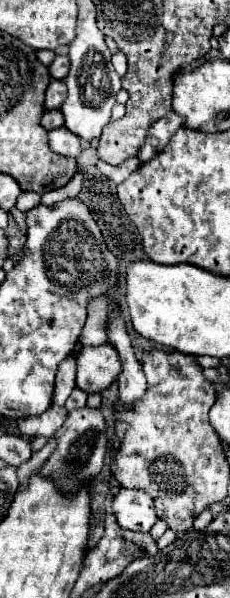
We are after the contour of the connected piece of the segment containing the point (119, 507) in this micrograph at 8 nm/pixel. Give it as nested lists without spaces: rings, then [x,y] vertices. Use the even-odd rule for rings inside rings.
[[[121,489],[113,499],[113,513],[117,523],[129,531],[149,531],[155,521],[155,501],[143,489]]]

